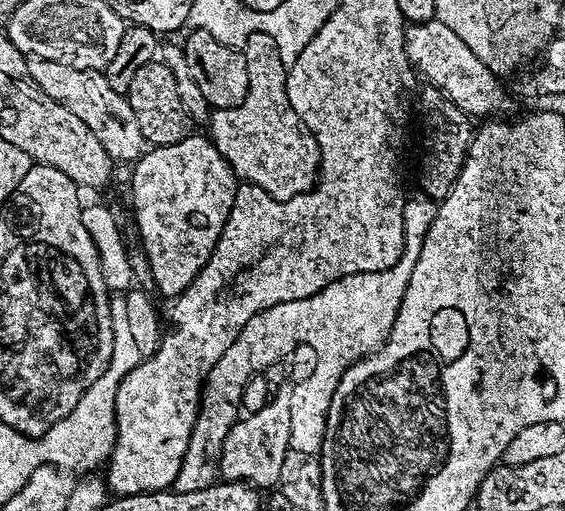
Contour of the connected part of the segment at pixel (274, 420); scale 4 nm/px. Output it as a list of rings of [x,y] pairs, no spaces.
[[[276,389],[270,401],[257,413],[240,417],[228,432],[218,462],[220,475],[226,481],[243,481],[258,489],[277,486],[283,460],[290,447],[291,434],[291,389]]]

